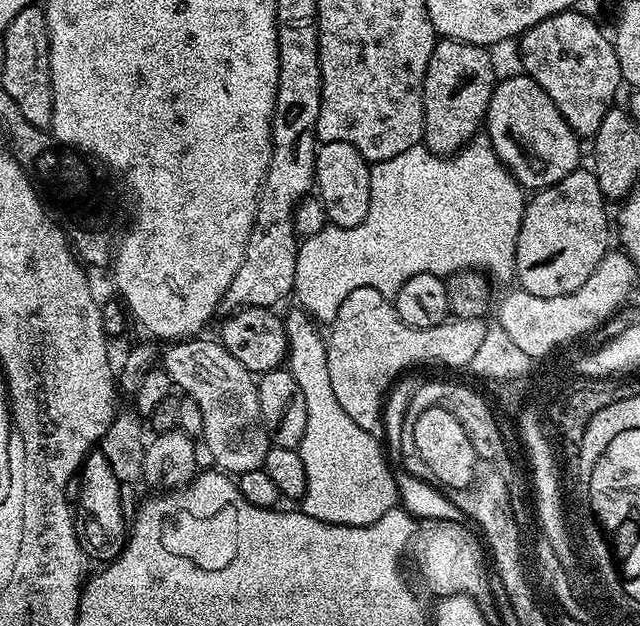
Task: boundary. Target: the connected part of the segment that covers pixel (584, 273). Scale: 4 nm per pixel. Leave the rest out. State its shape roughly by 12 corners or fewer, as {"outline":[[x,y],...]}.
{"outline":[[591,169],[524,206],[513,275],[537,297],[581,289],[609,250]]}

